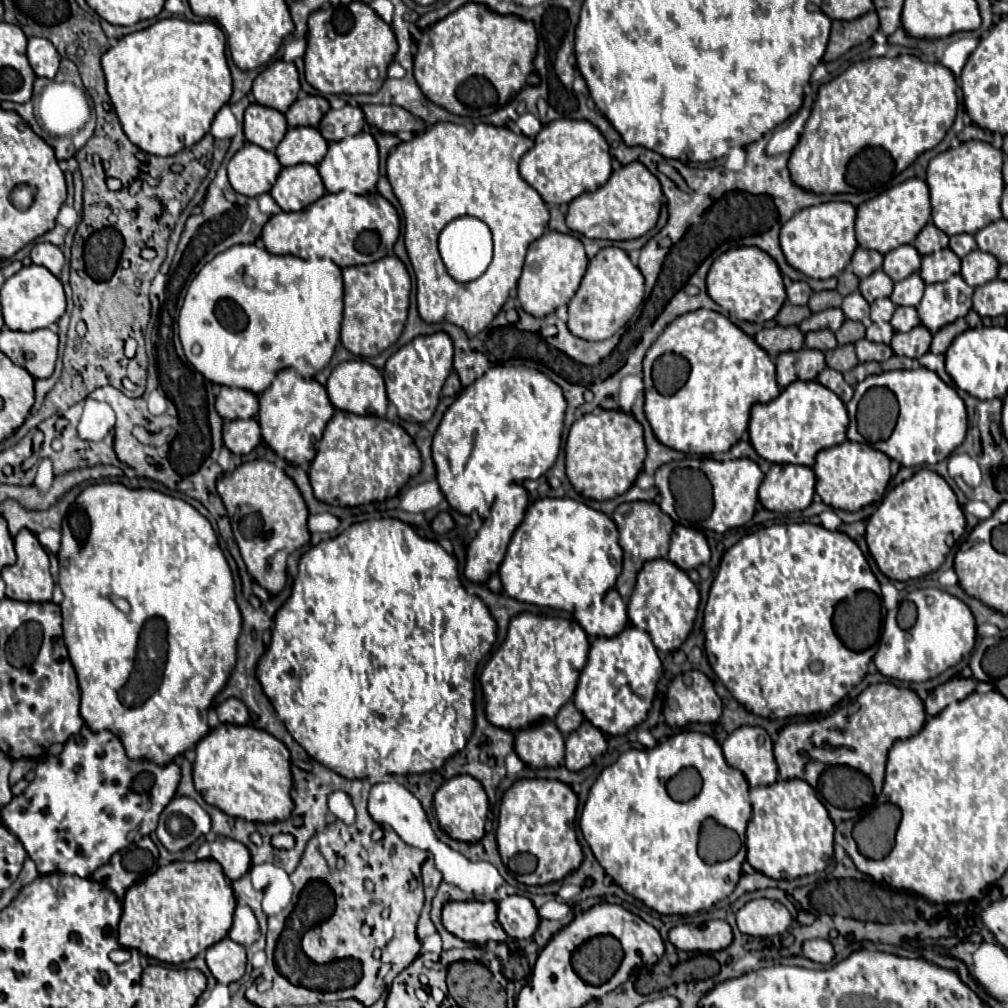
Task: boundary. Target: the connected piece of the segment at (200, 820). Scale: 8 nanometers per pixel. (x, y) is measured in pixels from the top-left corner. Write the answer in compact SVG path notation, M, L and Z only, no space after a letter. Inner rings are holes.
M175 796L161 812L157 838L169 852L179 852L211 830L209 814L187 796Z

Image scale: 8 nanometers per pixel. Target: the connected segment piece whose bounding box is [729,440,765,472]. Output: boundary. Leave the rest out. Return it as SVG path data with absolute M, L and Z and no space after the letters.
M743 440L737 442L737 444L729 450L729 456L731 456L731 458L743 458L743 456L745 456L745 458L751 458L751 460L757 462L757 464L761 466L761 470L765 472L765 460L755 452L755 448L753 448L749 442L743 442Z

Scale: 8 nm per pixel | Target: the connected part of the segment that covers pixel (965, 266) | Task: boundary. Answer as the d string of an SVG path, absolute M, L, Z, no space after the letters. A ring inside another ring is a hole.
M973 250L973 252L969 252L969 256L961 258L961 276L973 288L981 286L989 280L995 280L997 268L999 268L999 262L989 252Z

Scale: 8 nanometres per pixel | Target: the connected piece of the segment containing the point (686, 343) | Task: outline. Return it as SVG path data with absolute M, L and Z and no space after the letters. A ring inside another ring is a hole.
M693 310L673 320L647 350L643 363L645 414L661 444L687 454L727 452L747 430L749 410L759 400L779 396L771 356L729 318L713 310ZM665 352L681 354L691 364L689 380L671 396L657 392L652 379L654 362Z

